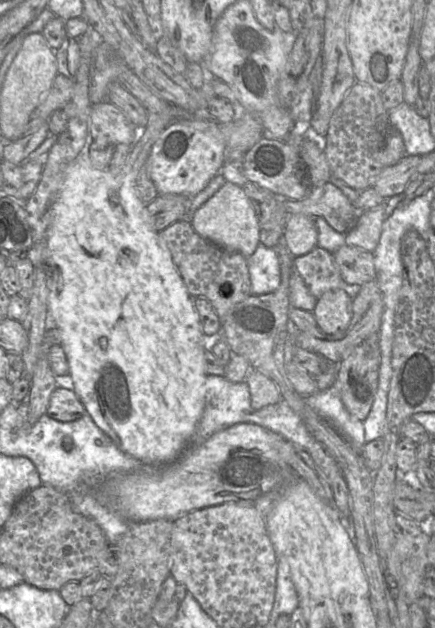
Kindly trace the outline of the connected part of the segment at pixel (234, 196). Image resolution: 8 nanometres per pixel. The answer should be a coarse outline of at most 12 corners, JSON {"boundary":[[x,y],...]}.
{"boundary":[[225,184],[191,216],[208,241],[248,258],[260,244],[254,207]]}

